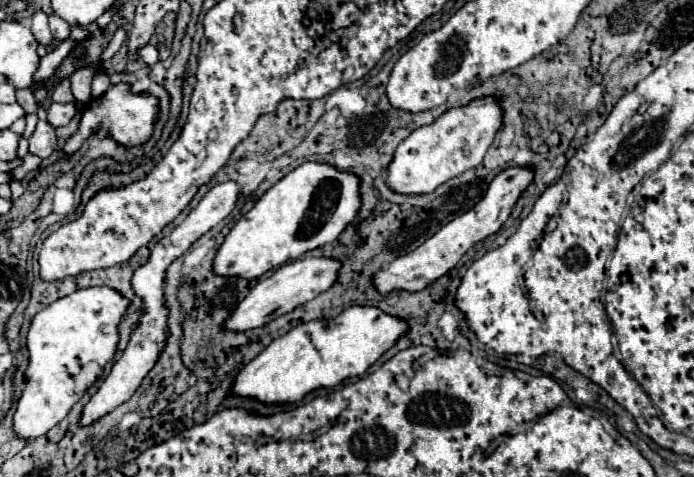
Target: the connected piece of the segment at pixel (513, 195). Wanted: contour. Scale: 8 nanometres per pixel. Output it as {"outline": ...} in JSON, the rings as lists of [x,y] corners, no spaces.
{"outline":[[[509,166],[509,168],[501,170],[491,180],[487,194],[483,196],[483,200],[479,204],[475,204],[475,208],[471,208],[469,212],[465,212],[459,218],[451,220],[435,236],[431,236],[429,240],[425,240],[417,250],[413,250],[413,252],[409,252],[405,256],[395,258],[387,270],[379,270],[375,274],[375,278],[373,278],[375,288],[381,294],[387,294],[391,290],[417,292],[417,290],[423,290],[433,280],[437,280],[439,276],[447,274],[463,258],[463,254],[473,244],[485,240],[487,236],[495,234],[503,226],[503,222],[511,216],[511,210],[517,204],[517,200],[521,198],[521,194],[533,182],[533,174],[535,174],[535,168],[531,168],[531,166],[523,166],[523,168],[521,166]]]}

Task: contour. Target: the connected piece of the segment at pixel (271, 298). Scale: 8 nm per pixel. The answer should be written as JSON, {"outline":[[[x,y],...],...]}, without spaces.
{"outline":[[[311,256],[311,258],[299,258],[293,262],[287,262],[281,268],[277,268],[269,278],[257,282],[257,286],[245,296],[245,300],[237,306],[237,310],[233,310],[233,314],[229,316],[229,322],[225,322],[225,326],[229,326],[229,330],[237,330],[237,332],[259,328],[259,326],[271,322],[273,318],[287,314],[295,306],[301,306],[301,304],[313,300],[315,296],[319,296],[321,292],[329,290],[335,284],[335,280],[339,278],[339,270],[341,270],[341,260],[325,258],[325,256],[321,256],[321,258]]]}

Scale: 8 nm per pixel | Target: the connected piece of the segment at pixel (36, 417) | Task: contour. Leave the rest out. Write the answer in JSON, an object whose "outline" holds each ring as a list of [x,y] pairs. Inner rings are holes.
{"outline":[[[91,286],[79,288],[73,294],[55,300],[33,318],[27,336],[27,386],[17,402],[13,418],[13,428],[19,438],[31,440],[47,434],[69,414],[73,404],[81,400],[83,392],[75,390],[73,376],[77,376],[89,362],[105,366],[113,360],[119,344],[117,326],[121,324],[129,304],[129,298],[109,286]]]}

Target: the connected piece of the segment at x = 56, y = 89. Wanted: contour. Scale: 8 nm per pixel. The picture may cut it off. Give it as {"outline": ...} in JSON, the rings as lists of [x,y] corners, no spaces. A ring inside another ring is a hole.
{"outline":[[[61,80],[53,86],[53,92],[51,92],[51,98],[53,102],[75,102],[73,94],[71,94],[71,88],[69,88],[69,80]]]}

